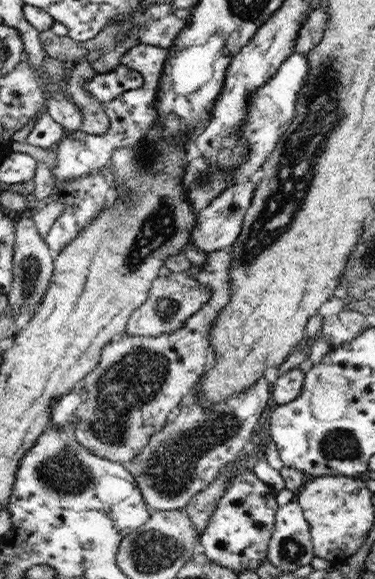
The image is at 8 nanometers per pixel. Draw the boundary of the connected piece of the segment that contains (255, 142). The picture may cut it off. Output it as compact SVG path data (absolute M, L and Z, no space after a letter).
M294 52L284 63L281 69L270 78L260 90L254 90L250 97L250 118L246 120L246 126L242 126L240 137L247 142L247 153L243 161L235 170L234 181L252 179L258 176L260 168L277 148L277 142L285 135L286 130L292 125L297 116L298 94L306 84L306 76L310 74L310 62L308 55Z

